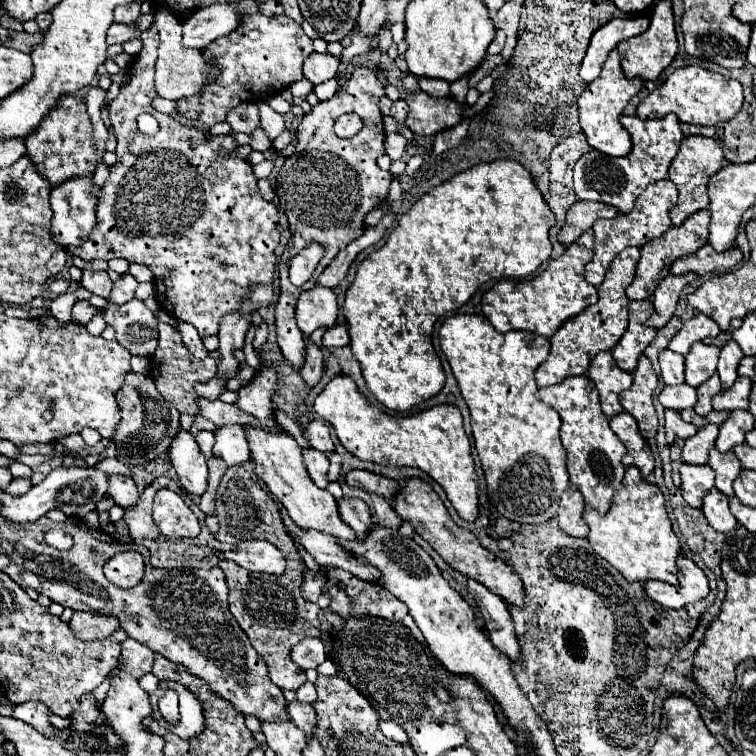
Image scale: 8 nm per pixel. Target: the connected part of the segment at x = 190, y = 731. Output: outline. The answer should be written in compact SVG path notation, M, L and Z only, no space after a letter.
M161 681L158 689L154 693L150 693L150 703L158 705L158 699L162 697L167 689L174 689L180 697L180 723L178 725L170 725L164 721L164 717L154 709L152 717L168 731L176 733L180 739L192 739L196 735L200 735L206 727L206 719L204 719L204 705L202 701L196 697L196 693L192 693L188 687L180 685L176 682Z

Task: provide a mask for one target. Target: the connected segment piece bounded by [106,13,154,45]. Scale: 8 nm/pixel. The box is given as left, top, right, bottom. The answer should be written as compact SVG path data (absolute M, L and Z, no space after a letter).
M150 13L140 15L134 25L112 23L107 31L106 42L108 45L122 44L124 41L132 39L132 37L140 37L152 23L154 23L154 15L150 15Z

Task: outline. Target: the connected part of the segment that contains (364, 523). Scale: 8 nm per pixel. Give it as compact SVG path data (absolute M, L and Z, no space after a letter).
M342 497L338 501L338 513L340 513L342 521L346 525L350 525L360 539L366 537L366 531L372 525L372 517L370 517L368 505L362 499L354 499L354 497L346 499L346 497Z

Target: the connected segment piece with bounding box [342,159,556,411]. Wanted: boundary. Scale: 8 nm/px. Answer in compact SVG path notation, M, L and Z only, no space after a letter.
M496 159L492 163L479 163L474 167L462 171L456 175L456 179L448 179L444 181L442 185L434 187L432 191L428 191L426 195L422 195L408 213L404 213L396 225L396 229L390 233L388 241L372 251L358 267L356 271L356 277L352 281L352 285L348 287L346 291L346 301L344 301L344 317L346 317L346 323L348 323L348 333L350 333L350 347L352 347L352 353L356 355L356 359L360 361L362 365L362 375L366 379L366 385L368 389L372 391L372 395L388 409L392 411L408 411L412 409L414 405L420 405L422 401L434 397L442 387L444 387L444 369L440 365L440 359L434 351L434 345L432 345L432 331L434 331L434 323L446 315L448 311L454 311L458 309L460 305L464 305L478 289L480 285L484 285L486 281L492 281L492 279L506 279L506 277L528 277L530 273L534 273L552 253L552 243L548 239L548 229L556 223L554 219L554 213L552 209L548 207L548 203L544 201L542 193L538 191L538 187L534 185L528 169L524 169L518 161L510 161L510 159Z

